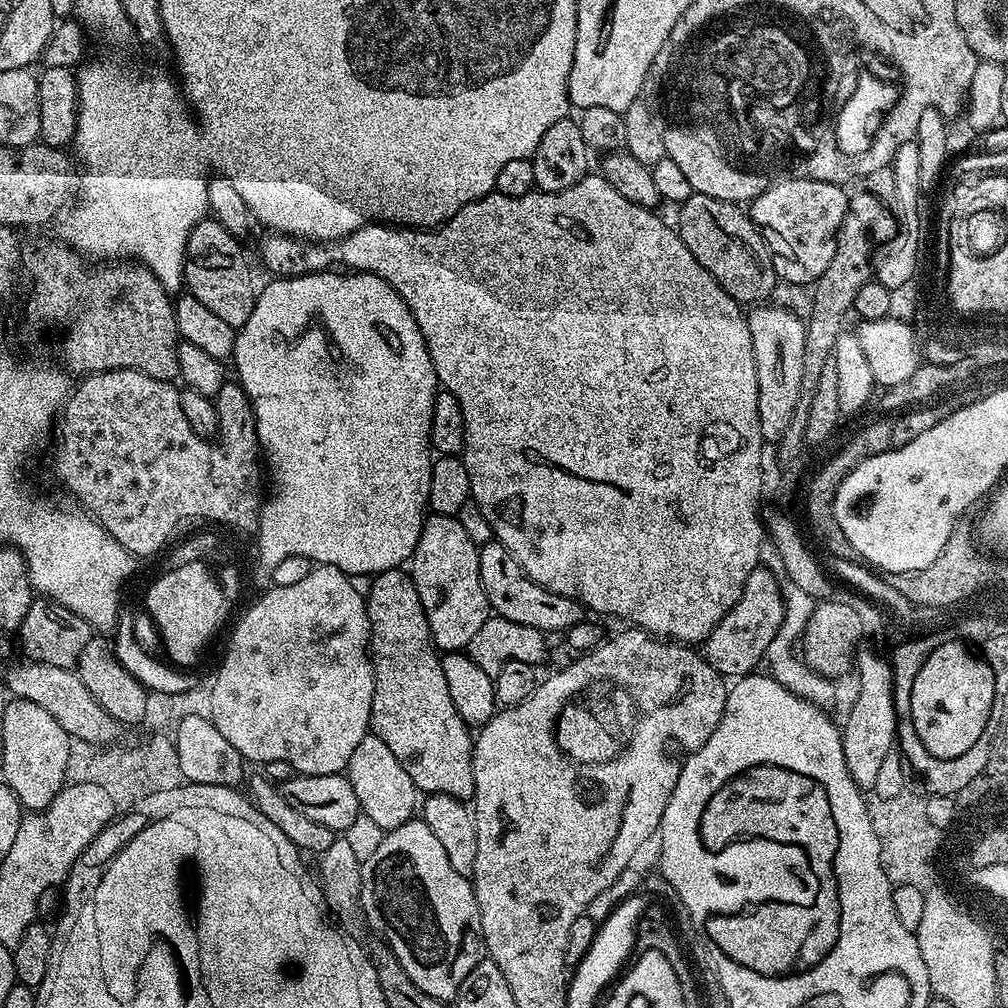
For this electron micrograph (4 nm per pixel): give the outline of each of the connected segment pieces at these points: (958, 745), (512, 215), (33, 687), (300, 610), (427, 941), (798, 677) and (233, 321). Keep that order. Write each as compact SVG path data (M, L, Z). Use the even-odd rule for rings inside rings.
M945 639L930 653L918 670L918 678L914 678L914 690L910 694L914 730L926 750L942 759L957 758L985 739L984 726L994 702L994 674L990 664L967 643L959 643Z
M589 174L574 186L561 192L533 190L524 196L503 196L502 193L493 190L482 199L462 206L462 210L458 210L454 218L450 218L435 230L389 226L383 222L373 222L354 230L340 240L323 242L287 236L284 232L269 231L264 234L268 236L260 240L260 260L276 278L305 276L311 272L326 272L339 266L341 269L354 272L373 272L378 278L390 282L390 286L394 286L402 302L406 302L410 314L414 314L414 322L418 322L418 330L422 330L422 338L428 347L437 381L442 385L443 391L454 394L454 398L458 398L458 406L462 406L462 418L466 426L462 459L466 466L466 474L470 474L471 499L480 507L482 514L486 514L486 522L492 524L493 537L504 544L506 550L510 550L518 566L522 566L522 570L534 583L550 590L554 597L564 596L568 602L577 600L592 612L601 612L604 616L617 616L620 620L628 620L624 622L643 628L651 636L663 638L665 641L696 646L707 640L714 626L718 626L718 622L722 622L722 618L732 609L734 602L742 598L746 578L750 578L752 571L761 563L760 548L766 543L766 528L762 523L762 516L760 520L762 497L759 487L761 485L761 451L765 438L762 434L762 426L758 422L758 370L754 362L754 346L745 313L741 305L728 296L726 290L722 290L720 283L702 267L698 258L694 258L694 254L686 250L686 242L682 242L679 231L673 225L671 228L662 217L655 216L656 214L651 208L643 208L634 202L629 202L627 198L622 198L622 194L618 194L618 190L614 190L614 186L610 186L610 182L606 182L603 176Z
M23 663L14 665L4 676L5 682L8 683L7 691L15 699L40 704L42 710L49 712L58 721L58 726L62 726L62 730L66 730L73 738L103 745L111 745L117 739L115 736L122 732L121 725L117 724L110 714L106 714L106 710L102 710L90 690L86 690L80 680L79 671L49 664Z
M329 564L315 565L306 578L291 586L272 586L269 592L241 618L228 640L228 649L224 652L224 661L220 669L211 677L213 693L211 695L211 722L218 728L222 737L238 750L245 761L253 760L257 766L270 762L290 762L294 770L302 776L314 774L343 773L358 742L369 735L372 722L372 703L374 702L374 670L370 655L370 629L368 626L368 605L365 593L354 590L352 577Z
M420 818L410 819L381 836L384 837L377 842L376 849L360 865L360 904L364 907L369 929L384 935L381 936L383 943L396 955L402 970L418 990L430 994L435 1000L455 1001L466 974L470 974L470 970L474 970L474 966L486 956L484 931L472 881L450 866L437 836Z
M783 579L781 581L781 592L783 594L783 620L782 626L778 626L778 634L766 646L766 654L763 661L768 664L767 671L779 684L791 688L794 694L798 694L811 704L828 706L828 703L836 696L835 683L829 682L825 677L816 675L816 671L802 659L801 653L797 651L816 601L808 593L801 590L794 582ZM796 648L796 652L795 652Z
M215 218L201 220L188 239L188 255L184 258L184 283L187 291L202 306L222 318L231 328L239 330L250 318L256 305L257 285L252 285L252 268L240 249L241 241L231 236Z

